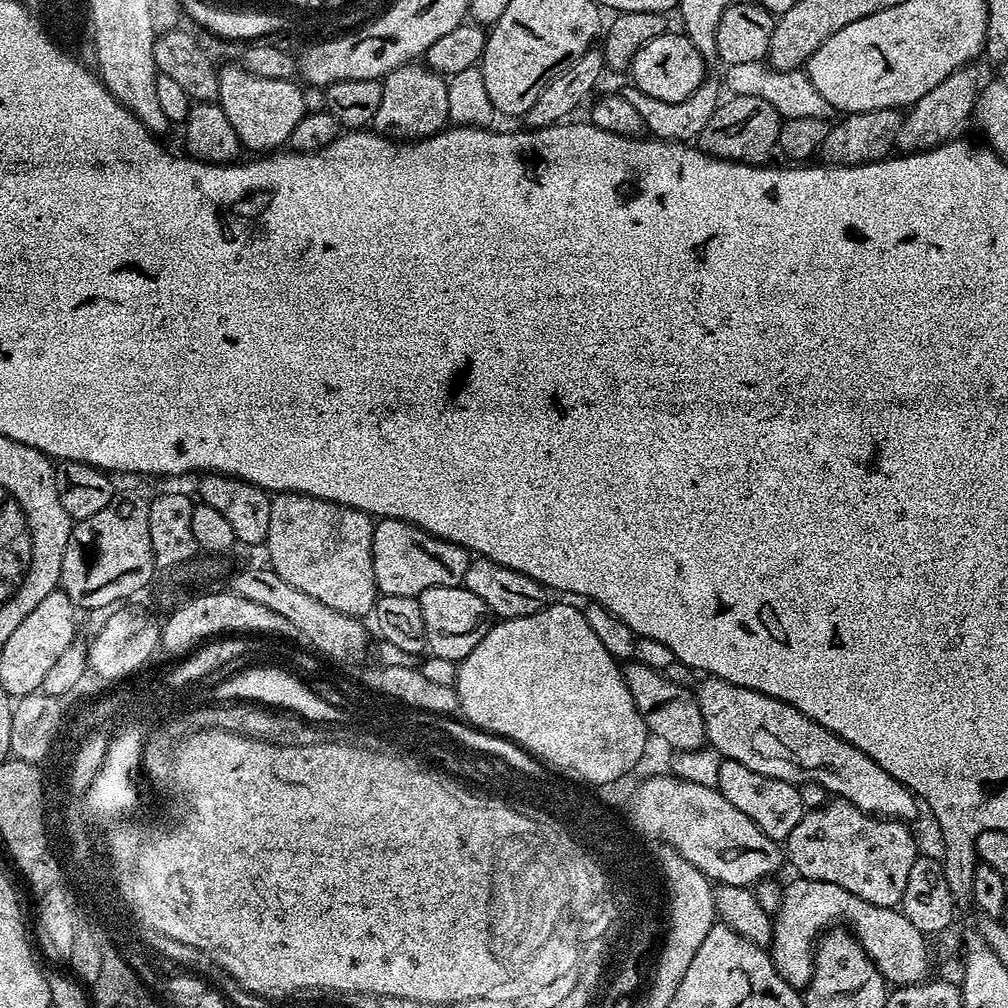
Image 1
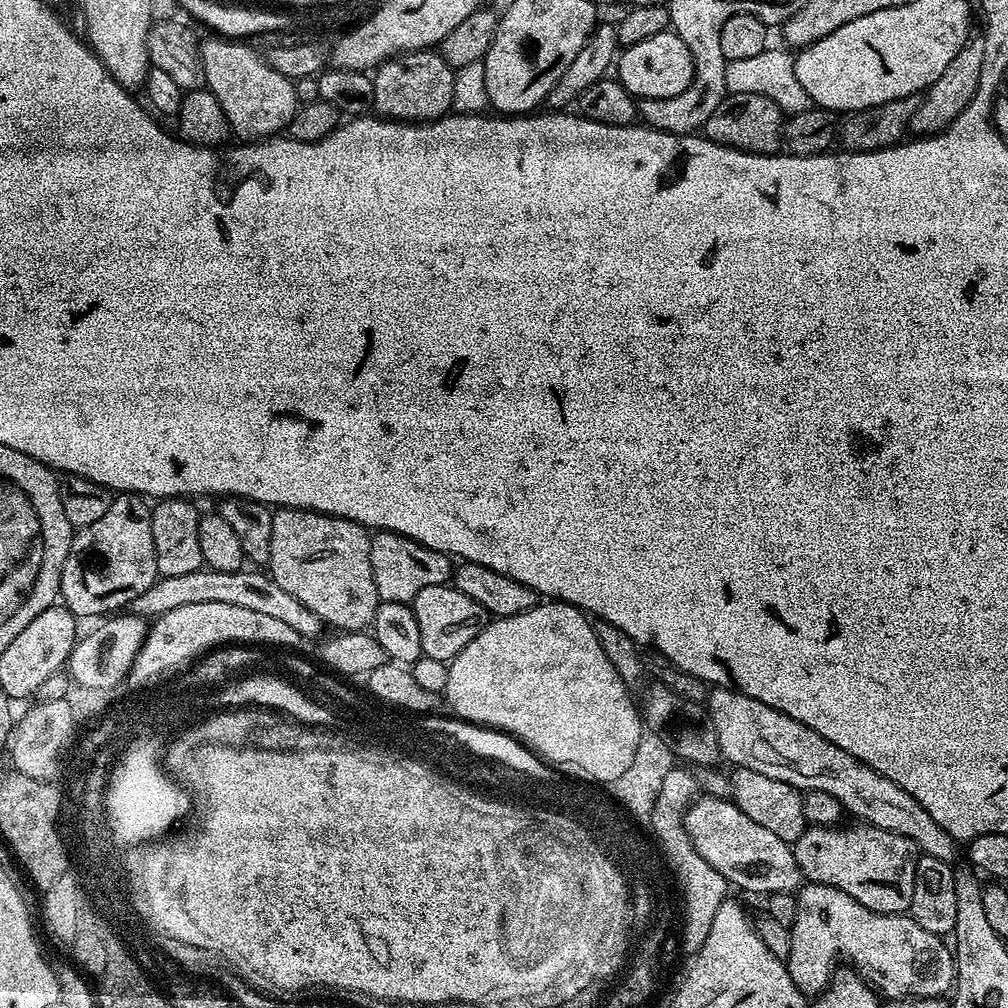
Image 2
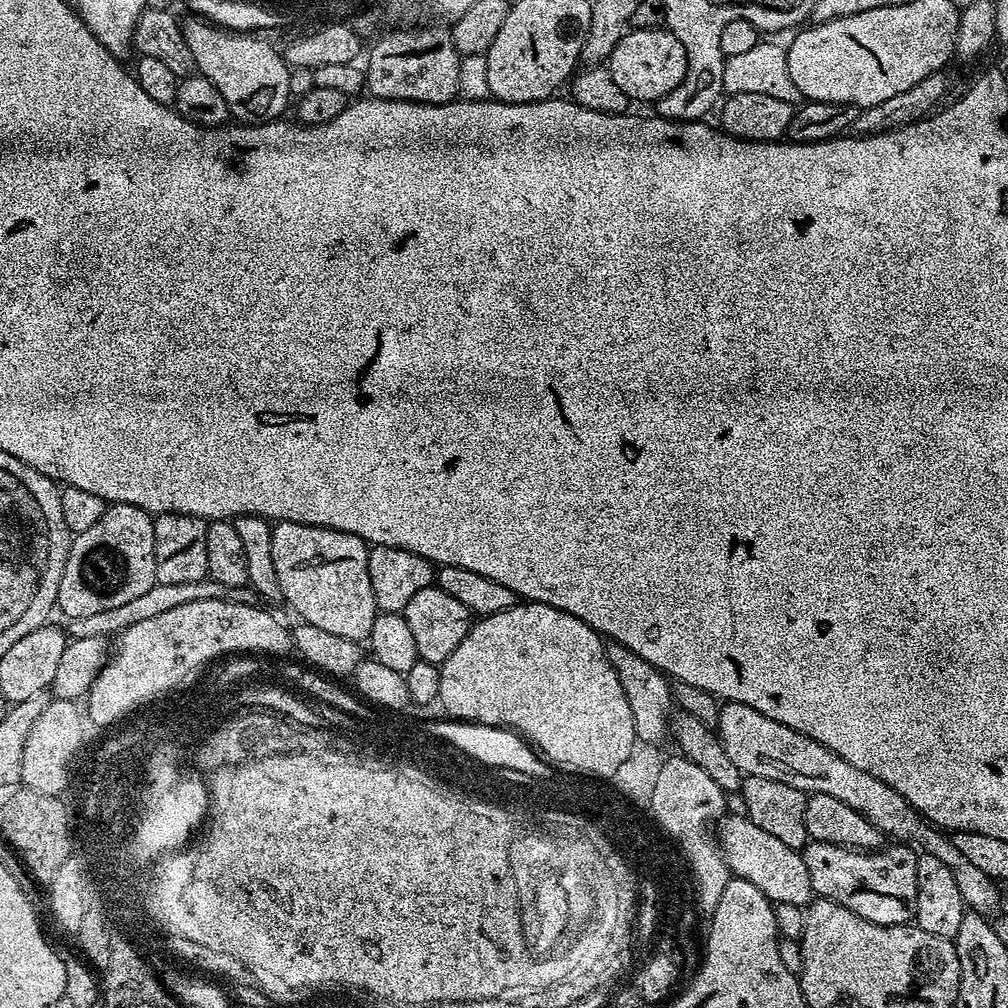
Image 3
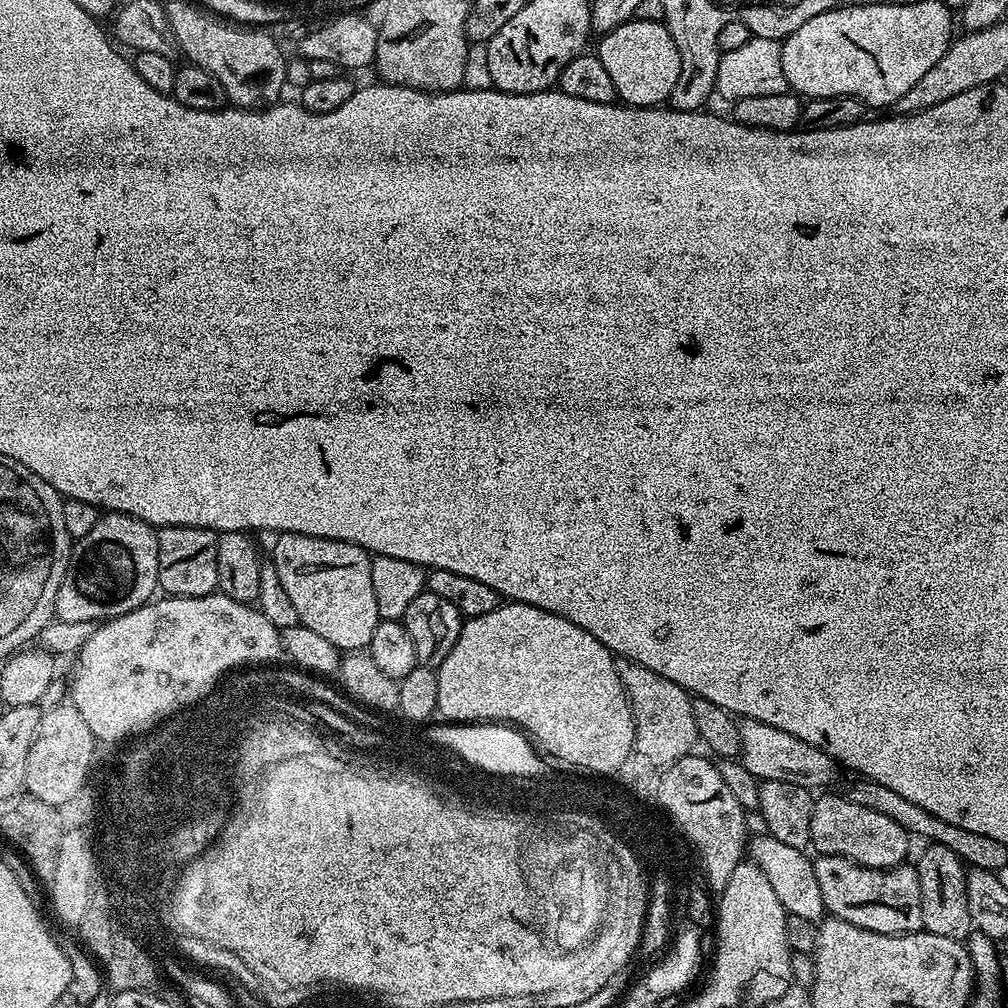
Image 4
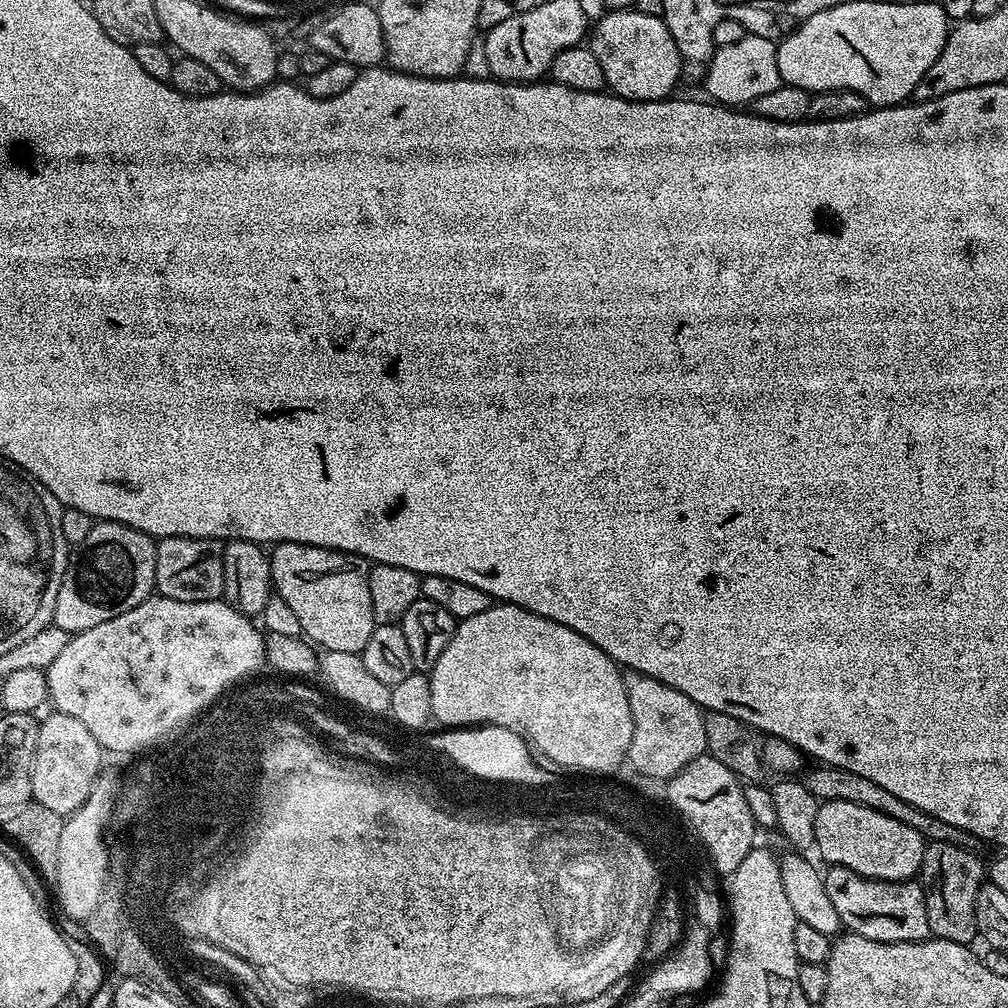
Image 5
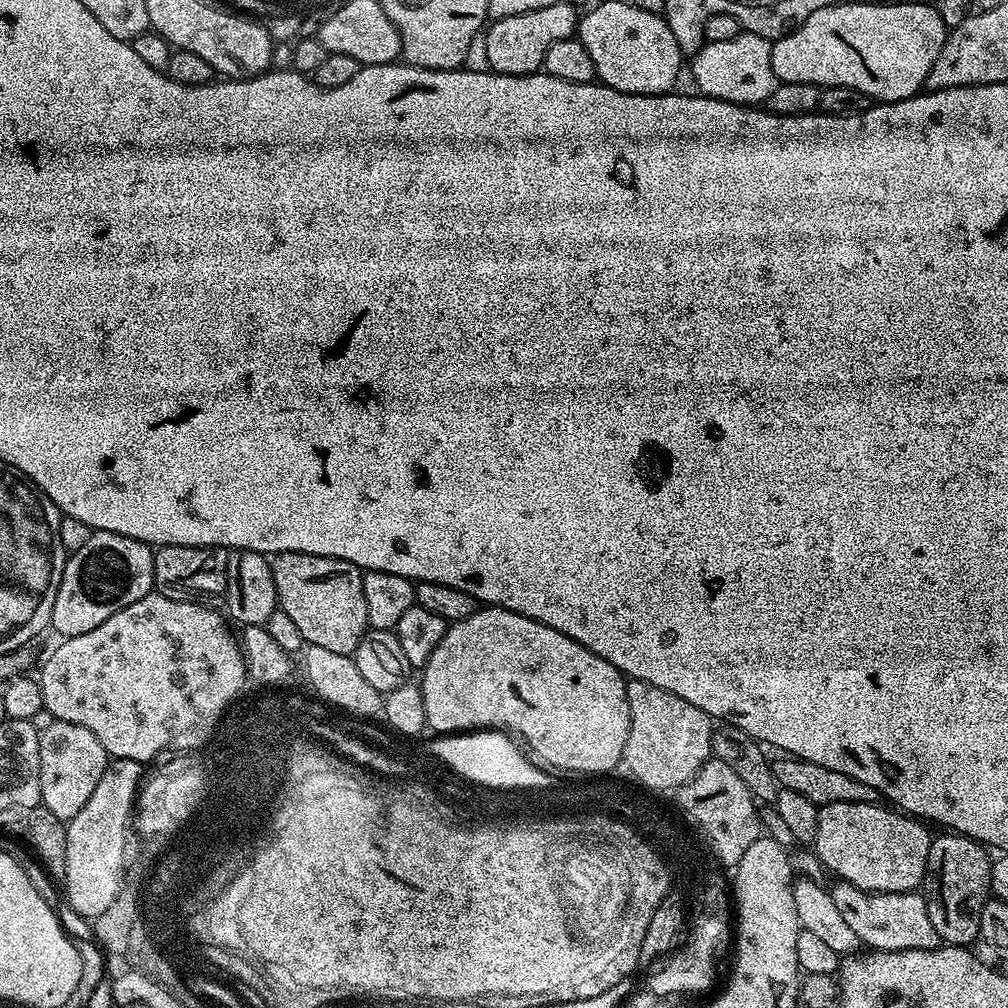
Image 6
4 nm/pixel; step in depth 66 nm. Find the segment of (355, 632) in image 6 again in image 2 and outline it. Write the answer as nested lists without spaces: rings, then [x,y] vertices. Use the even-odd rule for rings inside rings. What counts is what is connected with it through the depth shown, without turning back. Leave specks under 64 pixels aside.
[[[277,508],[272,513],[274,526],[270,529],[270,558],[266,568],[274,582],[298,598],[306,610],[318,614],[329,629],[358,632],[371,625],[377,606],[382,602],[374,586],[374,570],[370,566],[372,536],[369,529],[346,518],[327,516],[321,512],[307,512],[305,508]]]

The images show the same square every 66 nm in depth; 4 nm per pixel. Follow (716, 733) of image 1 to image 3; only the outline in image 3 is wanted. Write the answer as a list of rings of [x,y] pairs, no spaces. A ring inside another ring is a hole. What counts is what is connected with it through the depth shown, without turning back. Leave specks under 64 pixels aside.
[[[742,702],[721,703],[720,716],[714,728],[727,757],[738,766],[738,770],[744,776],[774,778],[774,782],[786,782],[805,794],[830,794],[830,798],[838,798],[838,802],[846,802],[846,806],[854,806],[854,810],[858,810],[866,819],[874,822],[885,837],[896,842],[921,844],[924,847],[921,849],[927,855],[946,862],[946,866],[950,866],[954,874],[954,882],[958,882],[958,891],[961,892],[965,905],[971,911],[985,918],[995,917],[1001,911],[1001,885],[982,870],[977,870],[962,855],[962,850],[954,846],[947,831],[925,820],[917,808],[910,806],[910,802],[906,802],[906,798],[898,794],[898,790],[886,786],[886,782],[874,778],[874,774],[858,770],[858,766],[850,766],[846,758],[838,758],[838,754],[822,746],[822,742],[814,742],[814,738],[806,738],[806,734],[798,734],[798,730],[790,730],[790,726],[774,722],[774,718],[766,718],[758,714],[758,710]]]

